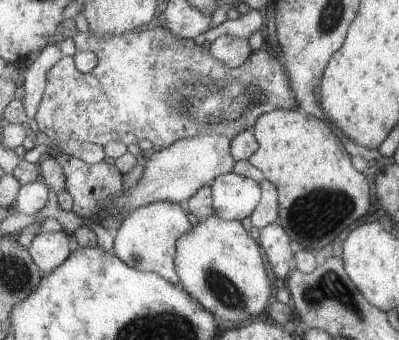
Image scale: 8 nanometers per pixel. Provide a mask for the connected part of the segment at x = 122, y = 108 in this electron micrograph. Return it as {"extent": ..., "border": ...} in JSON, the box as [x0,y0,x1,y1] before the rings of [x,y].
{"extent":[34,26,297,148],"border":[[[161,26],[153,27],[153,29],[147,29],[146,31],[145,29],[143,31],[133,30],[129,33],[123,33],[123,35],[93,35],[89,30],[78,32],[69,28],[63,35],[73,40],[77,51],[91,51],[94,53],[97,61],[96,66],[91,71],[81,73],[73,65],[71,56],[63,56],[45,75],[45,89],[43,90],[43,95],[41,95],[41,101],[37,105],[34,119],[37,122],[37,129],[43,135],[46,135],[48,139],[53,139],[53,141],[59,141],[59,143],[71,139],[104,146],[109,141],[120,141],[127,146],[130,143],[137,143],[141,139],[148,139],[155,147],[164,148],[178,139],[205,134],[221,134],[232,140],[235,135],[240,134],[244,129],[252,127],[261,114],[274,109],[287,111],[288,109],[295,109],[297,105],[295,99],[293,99],[293,91],[289,89],[289,77],[285,75],[285,67],[279,65],[277,59],[267,53],[266,47],[252,51],[239,67],[232,68],[227,67],[225,63],[221,63],[218,59],[213,59],[213,56],[209,55],[208,51],[203,51],[201,46],[195,45],[192,39],[183,39],[183,37],[179,37],[179,35],[175,35],[169,29],[163,29]]]}

